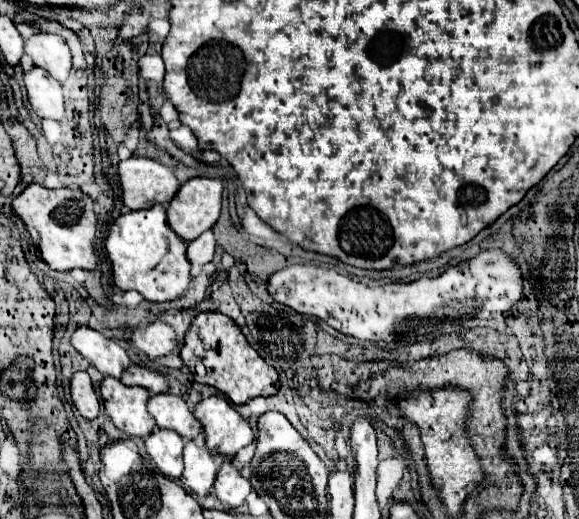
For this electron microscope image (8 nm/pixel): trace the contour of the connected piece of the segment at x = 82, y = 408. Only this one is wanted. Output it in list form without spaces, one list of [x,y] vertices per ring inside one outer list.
[[[76,372],[72,376],[72,402],[86,420],[94,420],[100,414],[100,402],[86,372]]]

